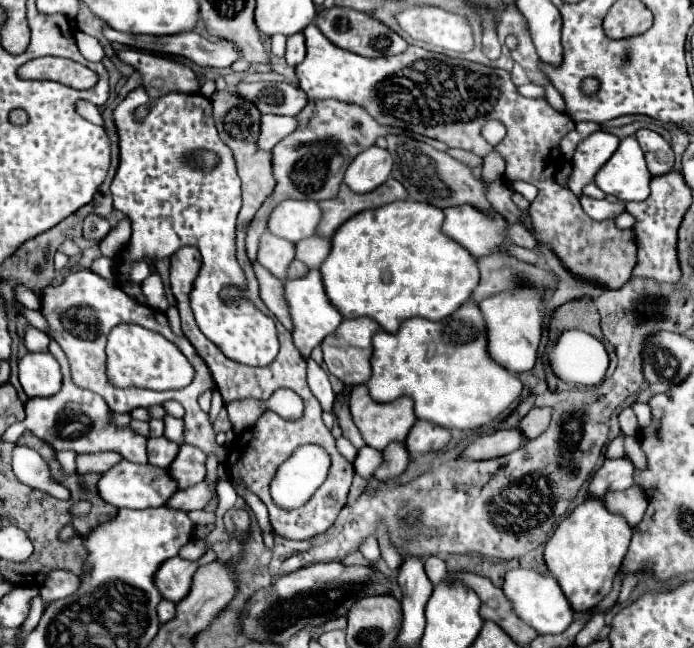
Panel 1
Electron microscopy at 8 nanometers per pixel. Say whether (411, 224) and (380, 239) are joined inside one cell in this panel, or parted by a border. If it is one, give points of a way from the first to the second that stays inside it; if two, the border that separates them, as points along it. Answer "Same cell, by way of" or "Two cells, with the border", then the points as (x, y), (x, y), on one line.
Same cell, by way of (393, 235)

